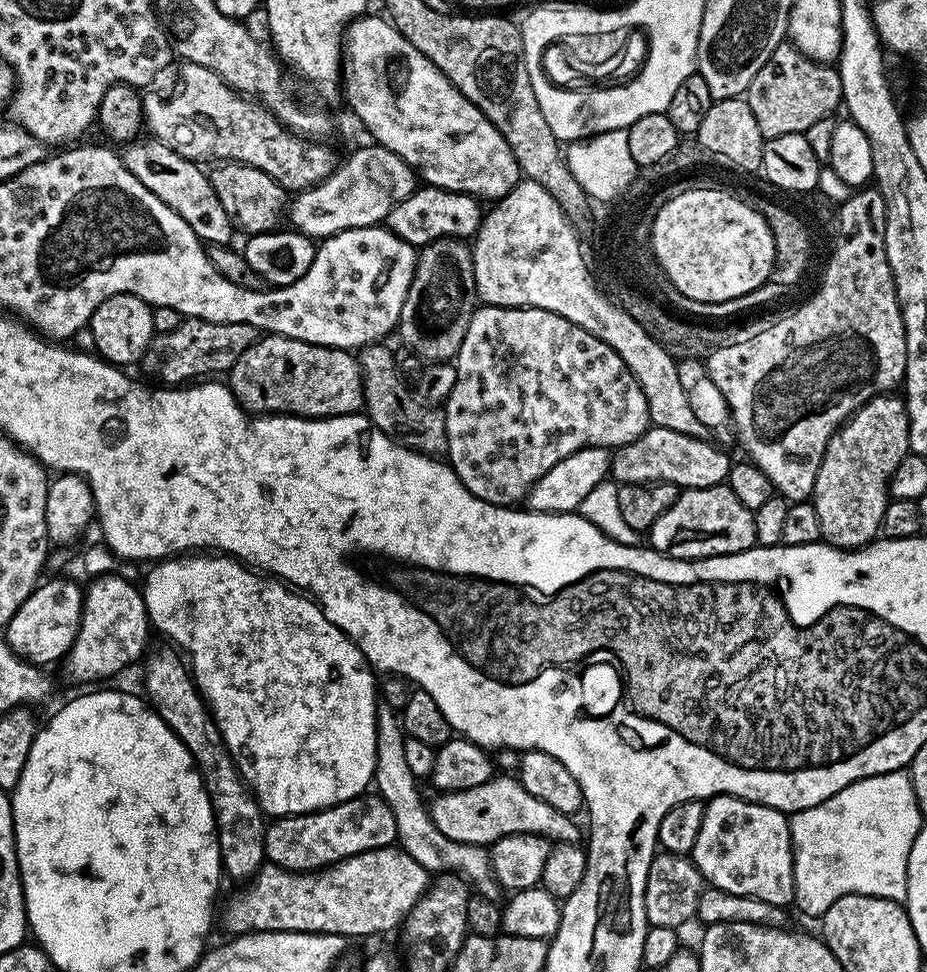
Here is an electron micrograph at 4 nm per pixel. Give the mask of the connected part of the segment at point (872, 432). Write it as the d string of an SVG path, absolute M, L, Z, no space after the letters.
M899 395L875 396L841 424L839 430L830 438L826 454L822 454L818 478L814 482L814 490L810 497L814 510L818 510L823 543L851 550L863 548L865 544L872 543L881 535L880 523L882 514L886 514L886 506L890 499L892 475L894 470L898 470L898 462L902 462L902 458L908 455L908 409Z

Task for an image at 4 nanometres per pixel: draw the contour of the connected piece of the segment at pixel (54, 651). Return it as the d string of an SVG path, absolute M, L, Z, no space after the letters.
M46 580L37 583L2 632L3 639L21 658L37 666L49 666L55 660L63 661L67 657L72 643L76 641L84 609L81 585L76 585L72 580Z

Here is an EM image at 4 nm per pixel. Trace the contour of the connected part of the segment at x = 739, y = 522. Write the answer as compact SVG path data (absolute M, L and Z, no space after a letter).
M727 483L705 488L685 488L677 501L648 529L646 540L655 552L661 552L671 560L705 560L711 556L729 556L744 552L756 544L755 518L749 508L738 502L734 490L730 490Z

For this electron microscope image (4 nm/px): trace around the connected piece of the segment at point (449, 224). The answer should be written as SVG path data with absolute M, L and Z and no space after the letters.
M420 186L388 212L386 227L407 244L423 246L443 236L475 237L481 219L482 204L477 197L468 196L464 192L451 192L445 188Z

